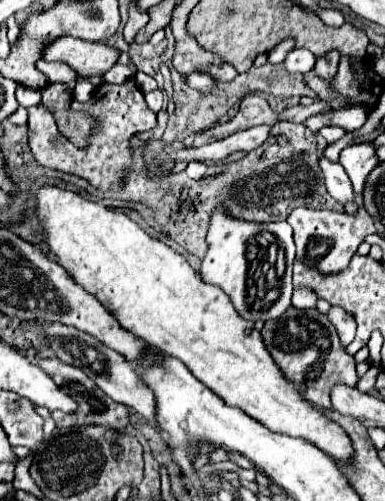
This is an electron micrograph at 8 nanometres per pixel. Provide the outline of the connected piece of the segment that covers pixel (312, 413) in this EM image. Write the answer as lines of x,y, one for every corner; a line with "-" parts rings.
56,186
38,190
38,216
44,224
44,238
50,246
50,252
58,258
60,266
64,266
64,270
84,290
94,294
126,330
146,340
150,346
158,346
164,354
182,360
188,370
226,404
244,410
272,432
304,438
338,462
348,464
354,458
354,446
346,430
332,418
324,416
322,410
314,408
314,404
310,404
302,392
292,382
288,382
266,350
262,334
254,328
254,322
244,320
234,310
230,298
226,298
218,286
206,284
200,274
184,260
184,256
174,252
168,244
148,236
124,212
108,210
76,192
60,190

